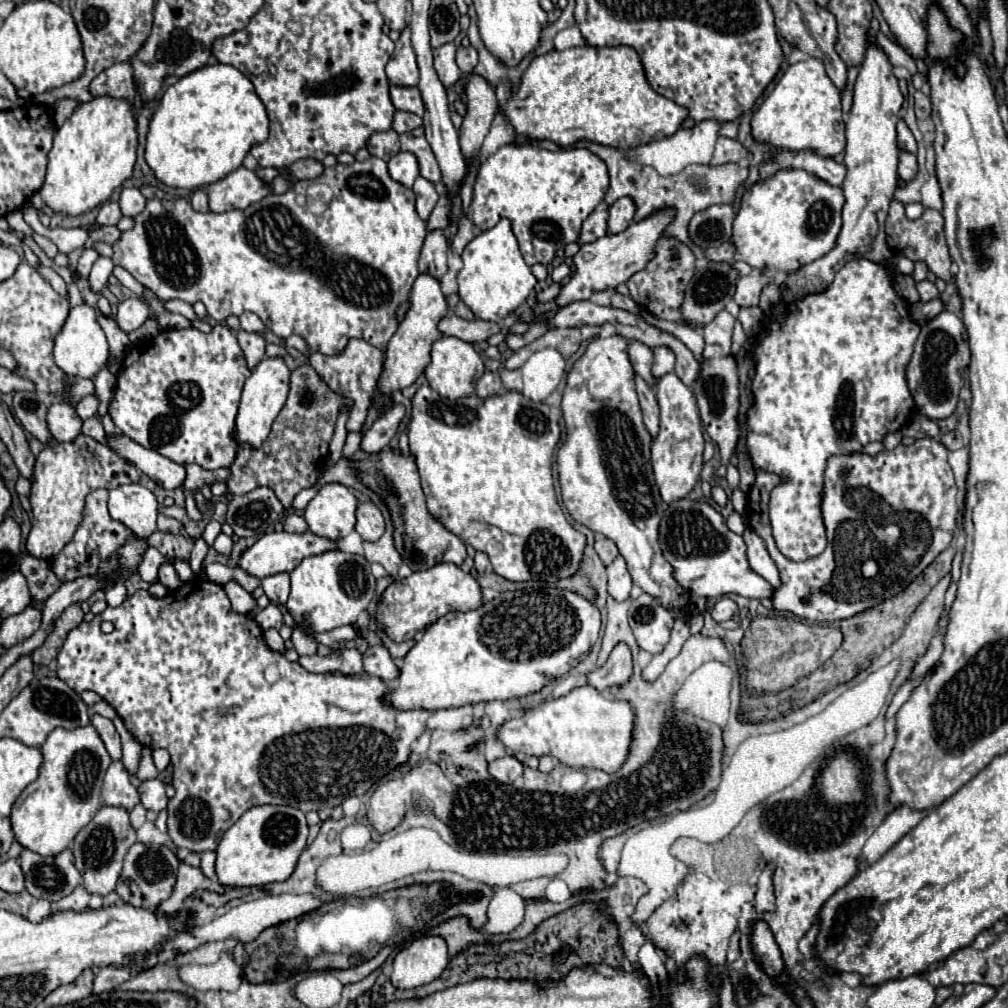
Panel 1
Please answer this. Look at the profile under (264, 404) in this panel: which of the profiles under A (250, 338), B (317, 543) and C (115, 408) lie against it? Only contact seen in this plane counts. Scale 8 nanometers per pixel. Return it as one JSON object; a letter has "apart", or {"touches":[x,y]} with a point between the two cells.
{"A":{"touches":[258,362]},"B":"apart","C":{"touches":[237,408]}}

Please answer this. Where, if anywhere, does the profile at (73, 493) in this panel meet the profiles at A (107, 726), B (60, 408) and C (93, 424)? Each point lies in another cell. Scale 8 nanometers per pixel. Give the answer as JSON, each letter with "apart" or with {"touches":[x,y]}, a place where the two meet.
{"A":"apart","B":{"touches":[67,441]},"C":{"touches":[94,439]}}

